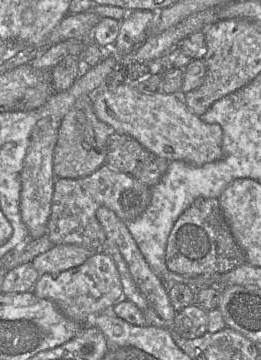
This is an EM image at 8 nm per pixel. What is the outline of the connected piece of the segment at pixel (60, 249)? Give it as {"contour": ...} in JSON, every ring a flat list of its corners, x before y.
{"contour":[[58,244,39,254,32,260,34,268,41,274,57,274,84,263,93,253,72,244]]}

